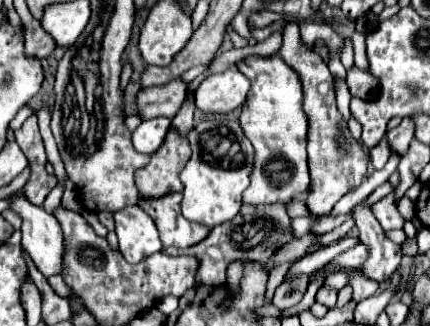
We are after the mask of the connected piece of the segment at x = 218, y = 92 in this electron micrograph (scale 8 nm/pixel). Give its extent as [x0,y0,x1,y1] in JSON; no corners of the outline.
[195,69,249,113]

